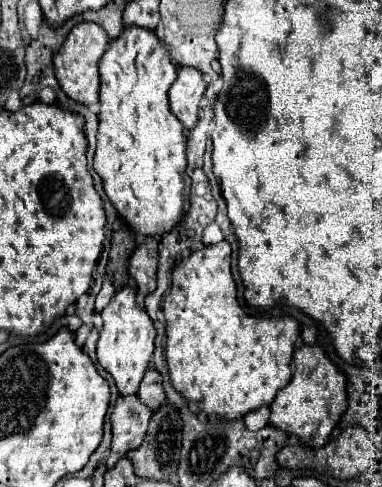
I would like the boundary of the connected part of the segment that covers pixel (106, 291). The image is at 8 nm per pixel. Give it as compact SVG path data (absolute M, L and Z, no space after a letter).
M103 284L101 292L95 298L95 312L101 312L109 304L109 300L113 298L113 294L115 294L115 288L111 284Z

